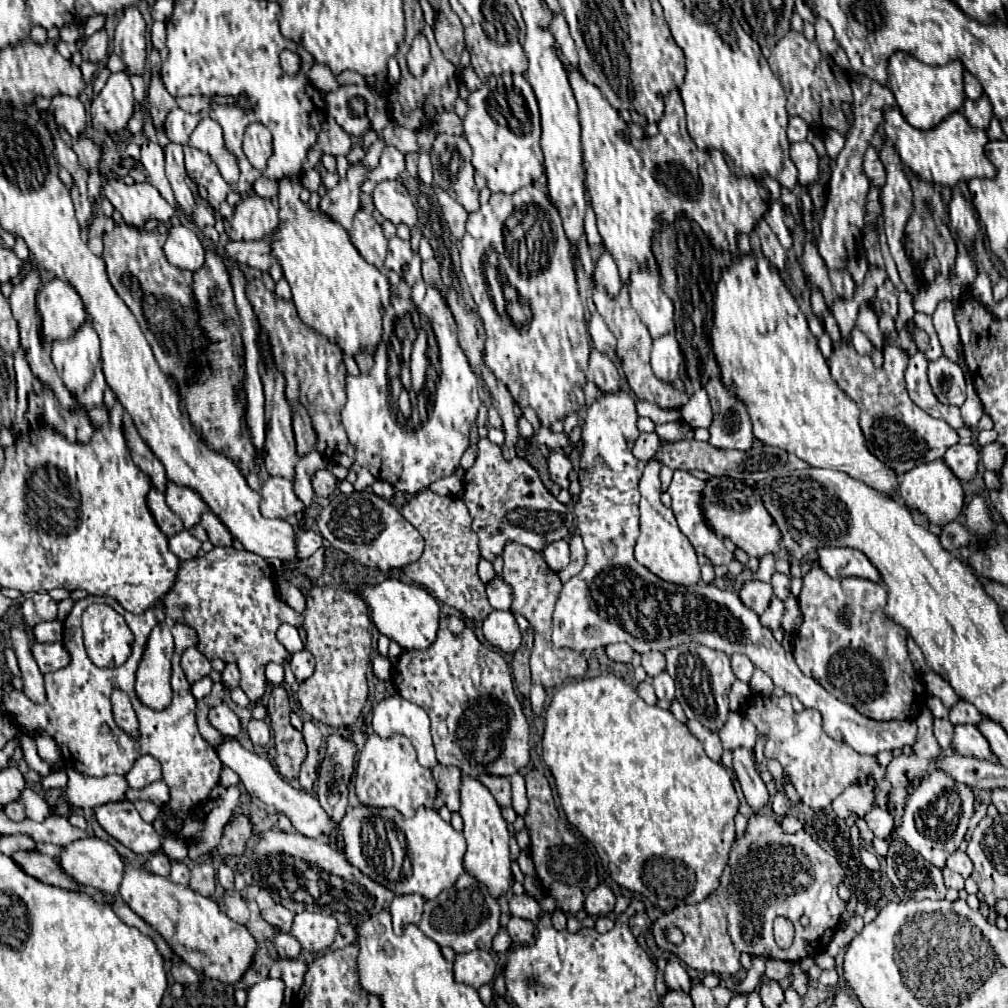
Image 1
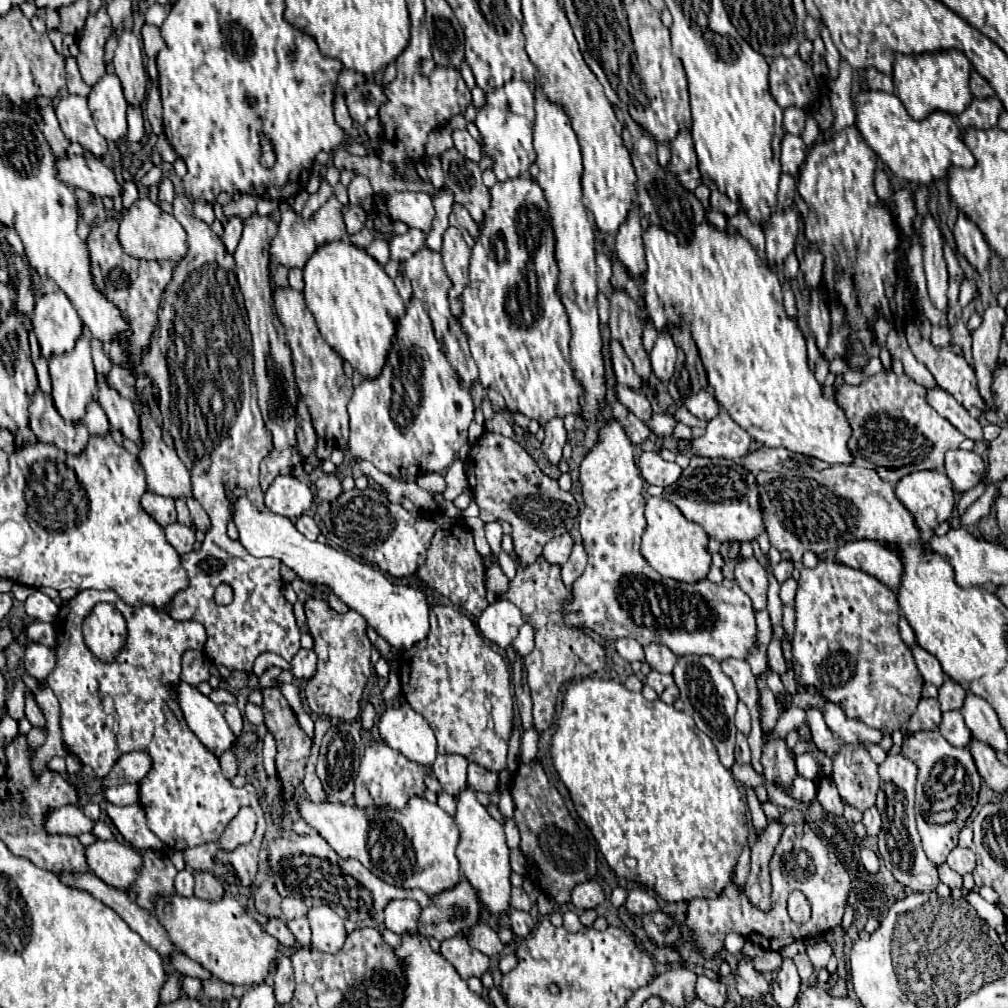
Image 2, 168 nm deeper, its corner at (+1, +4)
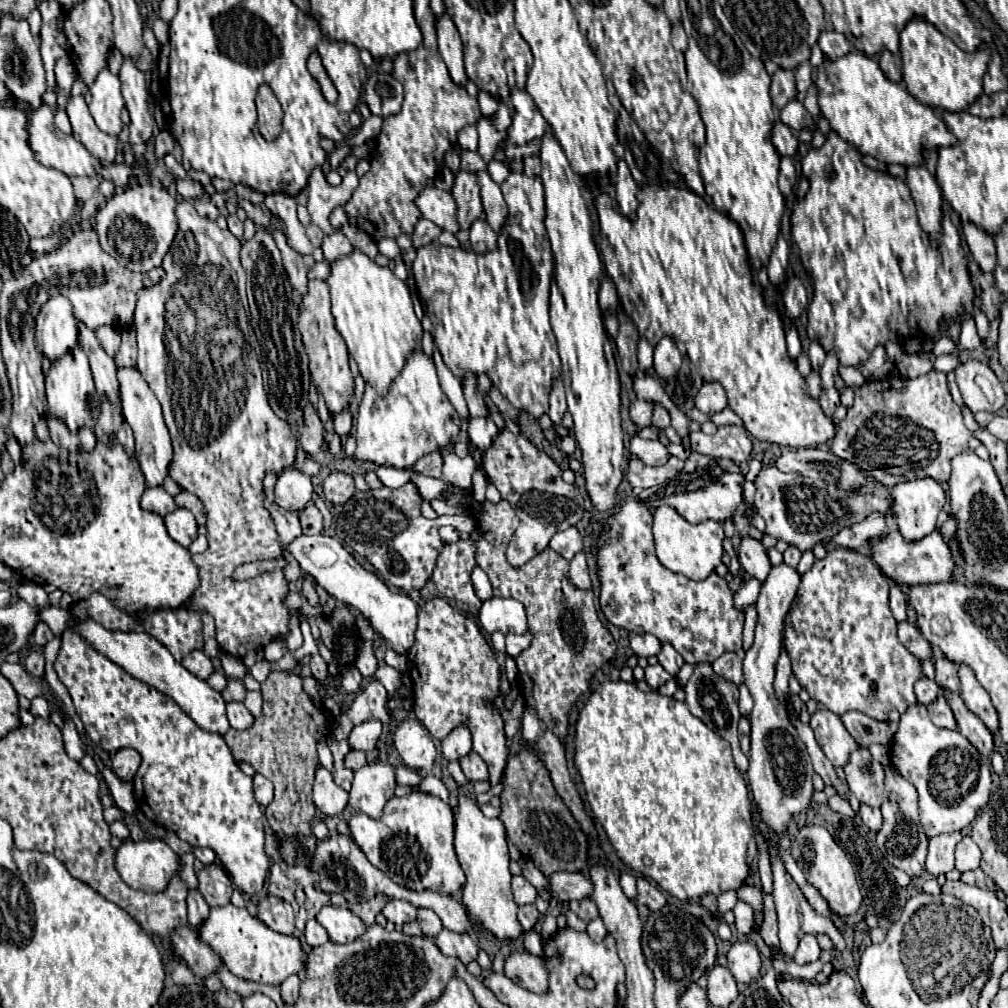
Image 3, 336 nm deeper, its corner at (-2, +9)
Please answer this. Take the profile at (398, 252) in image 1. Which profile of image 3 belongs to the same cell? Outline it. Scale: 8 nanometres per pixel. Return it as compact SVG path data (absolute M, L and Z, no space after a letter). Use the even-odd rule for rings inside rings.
M419 220L417 226L415 226L415 232L413 232L413 246L415 248L421 248L421 246L427 246L431 242L435 242L439 238L443 230L439 226L435 226L431 220Z

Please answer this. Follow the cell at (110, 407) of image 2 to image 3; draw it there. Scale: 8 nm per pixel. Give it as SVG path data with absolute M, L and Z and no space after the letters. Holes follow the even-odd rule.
M77 322L77 328L79 328L79 344L83 346L83 350L89 358L89 366L93 372L97 392L111 396L111 400L119 402L119 394L117 394L119 382L115 376L115 368L117 368L115 360L111 356L107 356L107 352L99 344L93 330L89 330L83 322Z

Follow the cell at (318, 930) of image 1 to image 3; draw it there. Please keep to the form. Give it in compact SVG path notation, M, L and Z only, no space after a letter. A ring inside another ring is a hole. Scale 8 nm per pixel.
M325 906L317 914L317 920L327 928L331 942L337 942L337 944L347 944L367 930L363 920L347 908Z

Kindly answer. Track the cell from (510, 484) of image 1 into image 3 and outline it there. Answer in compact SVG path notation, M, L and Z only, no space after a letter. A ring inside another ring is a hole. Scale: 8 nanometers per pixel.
M507 428L499 432L499 436L493 440L491 448L485 450L485 472L489 476L489 480L497 486L497 490L501 492L501 498L505 498L507 502L511 502L513 510L517 512L521 524L515 530L513 538L511 538L511 546L507 548L507 558L513 566L523 566L527 560L531 560L535 554L539 554L541 550L545 550L549 546L549 540L553 538L555 532L559 530L567 530L571 526L575 526L581 516L583 516L583 496L579 494L579 490L571 484L567 484L561 478L561 468L559 464L547 456L543 450L539 450L537 446L533 446L527 438L523 438L521 434L515 436L511 434Z

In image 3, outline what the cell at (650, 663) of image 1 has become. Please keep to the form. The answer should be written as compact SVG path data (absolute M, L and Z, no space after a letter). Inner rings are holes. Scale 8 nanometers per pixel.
M663 644L661 652L659 652L659 664L671 674L677 676L677 672L681 670L681 666L685 664L683 656L679 656L679 652L675 652L675 648L671 648L671 644Z

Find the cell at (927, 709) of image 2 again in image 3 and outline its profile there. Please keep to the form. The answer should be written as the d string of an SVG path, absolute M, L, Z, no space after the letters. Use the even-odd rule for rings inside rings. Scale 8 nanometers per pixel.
M919 678L915 682L915 696L921 704L931 704L931 700L935 700L939 696L939 686L935 680L929 680L929 678Z

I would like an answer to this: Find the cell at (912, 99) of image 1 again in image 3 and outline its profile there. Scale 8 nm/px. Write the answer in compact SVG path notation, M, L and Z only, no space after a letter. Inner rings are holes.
M915 16L901 30L901 60L903 60L903 80L911 96L919 102L943 108L947 112L967 110L983 94L983 76L987 72L987 62L991 50L987 44L981 44L977 52L967 54L953 44L951 38L943 36L933 28L931 22Z

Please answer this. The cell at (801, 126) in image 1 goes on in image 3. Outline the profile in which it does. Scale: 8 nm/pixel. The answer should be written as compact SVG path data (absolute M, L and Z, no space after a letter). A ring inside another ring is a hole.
M791 100L791 102L787 104L787 108L781 110L779 118L781 118L787 126L791 126L793 130L803 130L803 128L809 128L813 131L817 130L816 122L809 112L805 110L805 106L803 106L801 102L797 102L797 100Z

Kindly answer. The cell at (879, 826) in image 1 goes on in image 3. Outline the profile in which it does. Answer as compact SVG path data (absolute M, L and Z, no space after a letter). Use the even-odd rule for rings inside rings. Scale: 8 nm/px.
M861 804L859 816L861 816L863 824L865 824L869 830L879 830L879 828L881 828L881 812L879 812L877 808L871 808L871 806Z

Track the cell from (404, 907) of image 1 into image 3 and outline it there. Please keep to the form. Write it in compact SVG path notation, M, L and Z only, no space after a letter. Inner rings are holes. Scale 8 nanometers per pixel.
M389 900L381 914L393 922L395 926L403 926L405 922L413 922L417 916L417 908L405 900Z

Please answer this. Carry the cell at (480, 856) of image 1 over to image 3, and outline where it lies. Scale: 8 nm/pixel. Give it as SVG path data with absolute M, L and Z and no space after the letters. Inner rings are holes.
M459 796L459 812L455 816L455 852L467 876L463 886L463 904L469 918L477 920L497 940L517 940L523 934L523 928L517 920L517 904L511 896L505 828L499 818L485 818L471 796Z

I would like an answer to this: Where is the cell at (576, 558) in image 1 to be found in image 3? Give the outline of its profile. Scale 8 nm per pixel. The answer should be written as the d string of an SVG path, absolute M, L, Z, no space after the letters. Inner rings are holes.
M583 552L573 556L571 568L569 568L569 580L577 588L591 588L591 578L589 578L589 570L587 570L587 562L585 562Z

